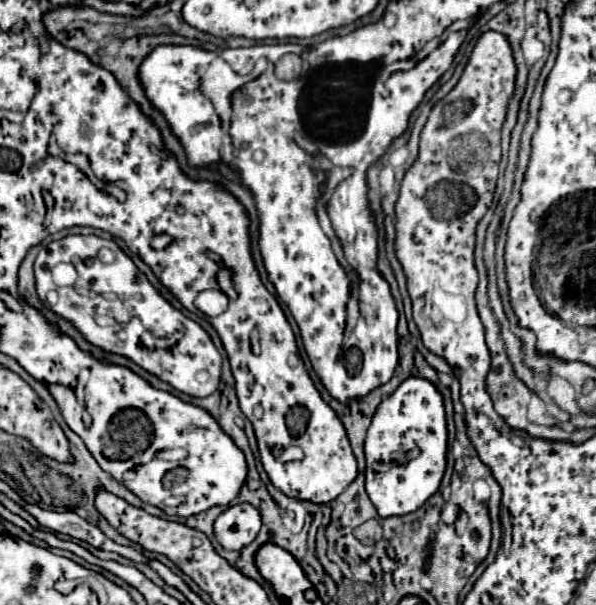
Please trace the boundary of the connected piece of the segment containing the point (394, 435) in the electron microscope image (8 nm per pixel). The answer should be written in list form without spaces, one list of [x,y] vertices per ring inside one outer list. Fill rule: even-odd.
[[[407,377],[379,403],[367,431],[365,457],[365,487],[381,518],[414,512],[439,489],[447,467],[447,419],[443,395],[435,383],[421,377]],[[408,444],[417,449],[407,447]],[[403,459],[407,463],[401,465]]]

